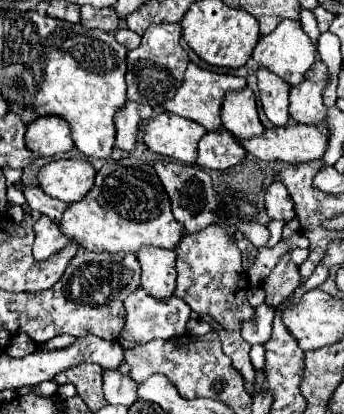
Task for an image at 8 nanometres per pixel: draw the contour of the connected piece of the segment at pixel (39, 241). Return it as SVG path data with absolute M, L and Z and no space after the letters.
M40 216L38 222L34 224L34 258L36 260L46 260L60 248L64 248L70 240L62 234L60 226L54 224L48 216Z

